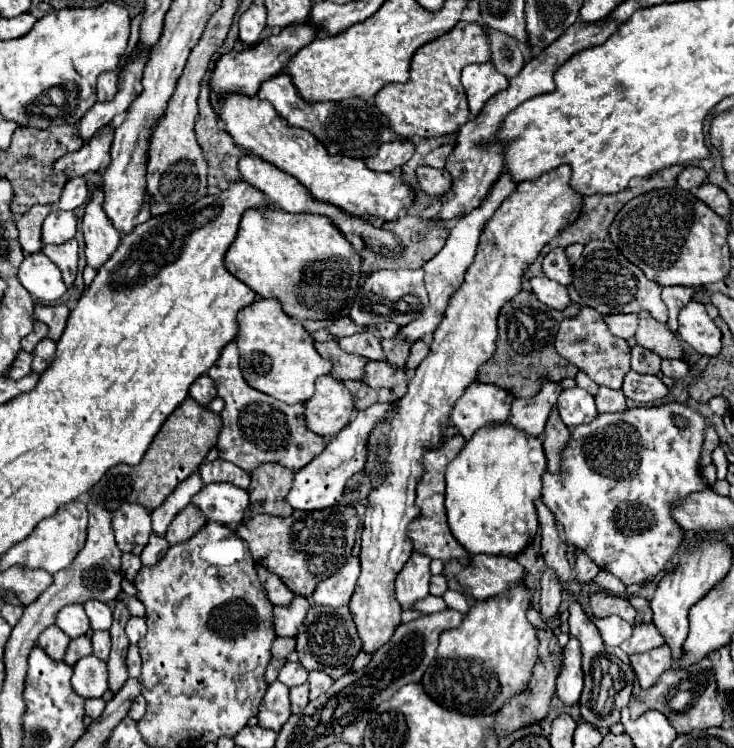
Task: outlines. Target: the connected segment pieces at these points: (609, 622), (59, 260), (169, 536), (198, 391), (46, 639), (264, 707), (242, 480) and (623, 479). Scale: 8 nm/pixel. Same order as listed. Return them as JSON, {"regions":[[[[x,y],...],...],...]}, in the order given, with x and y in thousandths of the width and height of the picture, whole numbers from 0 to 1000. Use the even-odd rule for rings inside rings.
{"regions":[[[[828,824],[828,826],[812,829],[812,837],[826,861],[845,864],[850,856],[856,856],[861,850],[861,840],[866,837],[866,832],[858,834],[858,832],[847,829],[845,824]]],[[[98,318],[82,329],[63,326],[57,337],[82,358],[87,380],[98,382],[104,372],[104,358],[106,358],[106,324]]],[[[259,671],[251,682],[245,682],[240,687],[240,693],[232,698],[229,711],[226,711],[226,722],[232,727],[243,727],[256,722],[272,703],[278,703],[278,687],[272,684],[272,679],[264,679],[264,674]]],[[[275,500],[275,503],[262,513],[259,529],[262,529],[270,540],[281,543],[281,540],[294,529],[294,513],[292,513],[292,508],[289,508],[283,500]]],[[[76,837],[63,840],[52,853],[52,861],[74,882],[84,882],[87,880],[87,872],[93,869],[93,858],[95,858],[93,850],[87,850],[87,845],[82,845],[82,840],[76,840]]],[[[371,912],[365,917],[362,930],[357,933],[354,952],[351,952],[351,968],[357,973],[381,979],[387,965],[395,960],[395,922],[384,912]]],[[[294,612],[292,618],[275,618],[270,626],[270,634],[275,639],[278,647],[286,644],[316,644],[327,652],[338,652],[341,650],[341,634],[332,631],[327,623],[313,620],[308,615]]],[[[926,537],[902,543],[866,543],[845,553],[815,553],[804,567],[785,570],[774,596],[763,634],[744,631],[738,644],[738,671],[749,679],[757,698],[768,706],[777,727],[796,735],[820,762],[842,770],[853,783],[883,783],[902,765],[932,727],[935,714],[921,701],[916,684],[921,671],[932,671],[940,660],[967,652],[954,636],[954,604],[959,594],[962,556]],[[926,553],[940,561],[940,572],[921,572],[916,556]]]]}

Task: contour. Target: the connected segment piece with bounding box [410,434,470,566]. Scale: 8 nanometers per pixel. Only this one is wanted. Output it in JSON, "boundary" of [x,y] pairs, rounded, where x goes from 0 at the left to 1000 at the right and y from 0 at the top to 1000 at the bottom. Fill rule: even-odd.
{"boundary":[[[621,580],[619,586],[605,588],[599,599],[578,607],[578,636],[575,636],[569,652],[567,652],[567,674],[572,679],[572,690],[559,701],[559,719],[561,719],[561,727],[564,727],[567,738],[572,738],[578,743],[586,743],[586,746],[597,746],[602,751],[624,749],[629,757],[638,754],[640,741],[632,735],[632,730],[624,722],[619,722],[619,717],[616,717],[616,711],[610,706],[610,698],[608,698],[608,676],[605,676],[605,652],[608,652],[608,647],[605,647],[605,631],[608,631],[608,623],[629,602],[632,591],[635,588],[627,580]]]}

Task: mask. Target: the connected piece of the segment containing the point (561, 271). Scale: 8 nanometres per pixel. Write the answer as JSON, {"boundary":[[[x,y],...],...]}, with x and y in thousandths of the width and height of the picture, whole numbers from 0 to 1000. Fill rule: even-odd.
{"boundary":[[[768,332],[749,334],[738,350],[738,361],[741,361],[741,369],[747,369],[749,374],[757,374],[768,382],[779,377],[779,356],[768,340]]]}

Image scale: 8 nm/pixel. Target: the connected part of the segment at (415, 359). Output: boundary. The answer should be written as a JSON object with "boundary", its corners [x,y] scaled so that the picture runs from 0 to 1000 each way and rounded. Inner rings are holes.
{"boundary":[[[567,455],[567,457],[561,460],[561,465],[559,465],[559,476],[556,476],[553,492],[556,492],[556,495],[569,492],[569,487],[580,479],[580,471],[583,471],[583,460],[580,460],[578,455]]]}

